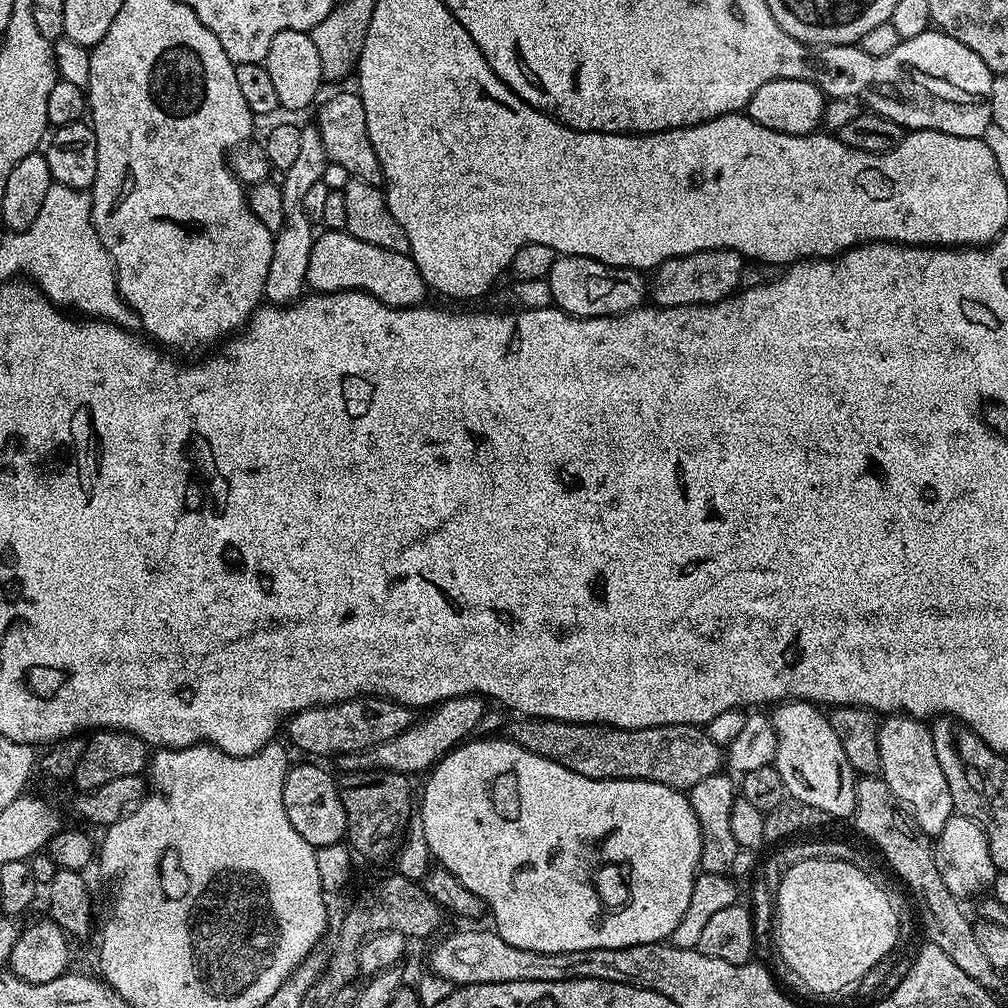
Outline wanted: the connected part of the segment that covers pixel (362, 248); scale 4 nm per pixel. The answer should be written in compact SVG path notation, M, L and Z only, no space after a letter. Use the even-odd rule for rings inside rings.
M324 230L313 239L310 250L307 287L318 292L365 292L388 308L414 308L430 296L428 283L408 252L370 246L362 238L354 238L346 230Z

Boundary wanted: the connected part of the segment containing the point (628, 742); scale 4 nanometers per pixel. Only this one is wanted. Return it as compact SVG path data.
M520 716L519 718L509 719L506 736L507 739L512 740L518 746L530 750L530 754L538 754L550 762L558 762L558 766L566 766L566 770L574 770L574 774L582 774L591 780L649 780L650 782L665 784L671 788L687 790L693 788L698 782L702 782L702 778L710 778L714 773L721 771L722 768L721 745L715 744L708 737L707 731L695 724L654 724L651 728L613 728L607 724L575 724L565 720L542 718L541 716Z

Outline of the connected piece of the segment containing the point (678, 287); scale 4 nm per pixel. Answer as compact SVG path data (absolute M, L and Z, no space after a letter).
M733 248L702 250L698 254L670 258L655 269L656 284L654 280L654 287L650 292L651 303L662 308L714 306L719 300L729 299L741 287L744 264L746 265L745 257Z

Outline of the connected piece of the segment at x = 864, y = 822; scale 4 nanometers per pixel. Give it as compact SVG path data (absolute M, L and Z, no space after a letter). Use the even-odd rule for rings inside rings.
M864 774L856 781L856 810L854 821L856 828L888 859L896 876L908 888L916 888L916 896L920 899L920 916L924 919L924 928L928 931L927 943L938 946L959 966L974 982L989 990L996 990L1000 984L1001 973L990 966L990 961L978 946L976 929L973 921L968 921L964 908L960 905L961 897L950 890L946 882L942 882L937 849L932 849L933 841L915 822L900 799L886 786L883 778L876 774Z

